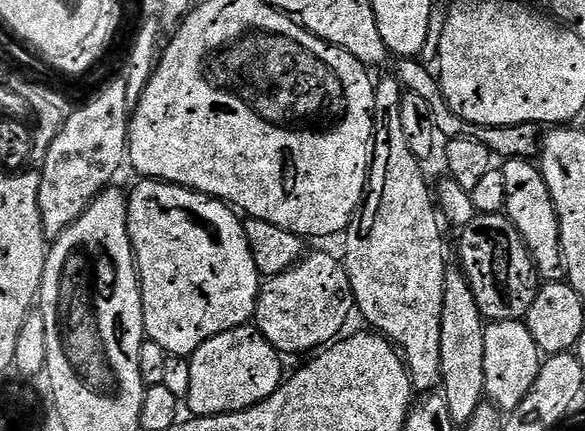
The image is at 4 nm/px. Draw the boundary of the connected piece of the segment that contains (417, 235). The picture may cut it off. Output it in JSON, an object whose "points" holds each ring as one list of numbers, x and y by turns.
{"points":[[389,77,389,79,384,79,381,82,379,80,377,82,375,103,374,103,374,115,372,116,372,125,373,125,373,127,372,127,372,151,371,151,371,159,369,161,368,188,367,188,367,191,365,192,365,198,362,202,362,206,360,206,360,208,356,210,356,214,355,214,355,216,352,217,351,223,348,225,347,229,345,229,344,239,346,239,346,241,344,243,344,253,342,252,342,260,345,264,345,269,347,271,347,277,350,279,353,304,355,305,357,312,362,313,365,321,369,324,367,326,369,328,372,328,375,332,382,334,383,336,387,337,389,340,392,340,393,342,396,342,396,343,401,343,400,341,404,341,404,349,403,349,403,345,402,345,402,351,404,354,404,362,405,362,405,366,406,366,408,372,411,375,413,390,415,392,418,392,419,394,428,395,428,394,431,394,434,390,437,390,441,386,440,379,441,379,442,295,445,294,445,273,448,268,448,261,445,261,445,259,444,259,444,241,442,239,442,229,440,227,440,225,442,226,442,223,441,223,441,220,440,220,437,208,436,208,436,203,434,200,434,195,433,195,431,186,429,185,429,187,428,187,428,185,426,183,426,179,424,177,424,173,421,169,421,167,423,167,423,166,421,165,421,162,413,155,412,151,410,151,410,148,408,147,406,138,404,136,402,120,400,118,401,101,402,101,403,94,404,94,403,86,394,77]]}

